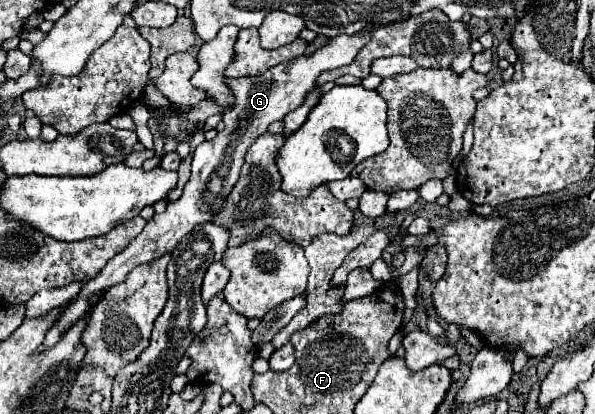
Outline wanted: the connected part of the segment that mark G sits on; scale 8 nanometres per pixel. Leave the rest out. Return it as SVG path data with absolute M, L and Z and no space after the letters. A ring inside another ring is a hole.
M366 27L366 31L360 31L358 35L338 35L334 39L328 41L326 47L318 49L314 55L310 57L302 57L302 59L294 59L290 63L282 63L278 67L272 67L270 71L262 73L260 77L250 77L250 79L228 79L228 87L234 95L234 107L230 111L226 111L222 115L222 121L226 125L226 129L222 133L218 133L218 137L214 141L204 141L198 145L198 149L194 151L194 161L192 161L192 175L188 179L188 183L184 185L182 197L174 203L168 203L166 211L160 215L154 215L144 231L116 257L112 257L106 267L98 273L98 277L94 277L90 283L86 283L78 295L76 301L72 301L66 311L62 313L62 317L56 321L56 325L48 331L44 345L40 347L40 351L44 351L46 347L58 343L60 335L74 325L74 321L84 315L84 311L90 307L90 295L94 293L104 293L106 289L110 289L114 283L122 283L122 279L126 279L126 275L132 271L132 267L142 265L142 263L150 263L158 257L162 257L164 253L170 253L184 235L188 235L196 225L204 225L210 223L214 219L214 215L224 207L234 183L240 177L240 167L244 165L244 153L250 147L250 143L256 141L256 137L260 137L270 123L284 119L292 109L300 107L306 93L316 85L316 79L322 71L328 69L336 69L342 65L348 65L354 61L356 53L366 45L366 41L370 41L370 31L372 27Z

